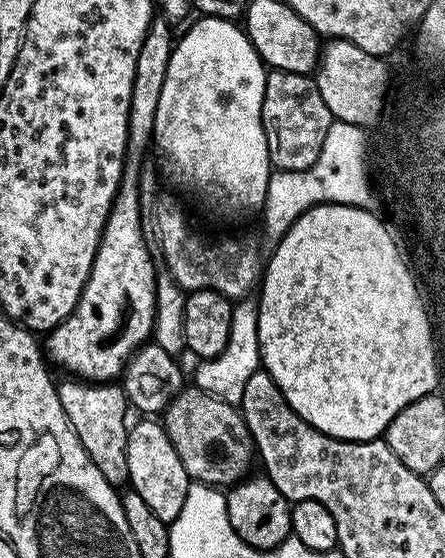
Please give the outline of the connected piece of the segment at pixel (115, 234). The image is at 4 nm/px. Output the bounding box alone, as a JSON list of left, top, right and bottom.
[43,19,175,383]

